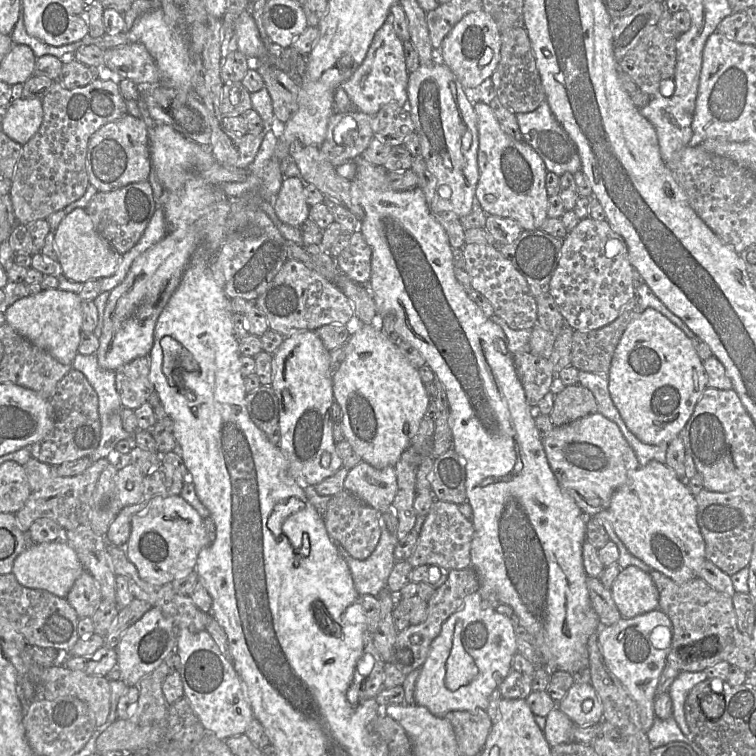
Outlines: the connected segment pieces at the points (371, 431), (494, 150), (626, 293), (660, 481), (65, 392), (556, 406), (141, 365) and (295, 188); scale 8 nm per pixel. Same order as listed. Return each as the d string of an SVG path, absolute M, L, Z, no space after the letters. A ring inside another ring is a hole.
M364 324L351 334L346 343L346 356L333 372L333 396L343 412L342 427L345 439L351 444L362 461L375 468L395 466L413 438L418 433L425 417L429 397L421 381L418 369L413 367L397 346L390 342L372 324Z
M473 101L478 126L479 180L475 196L487 215L516 221L523 230L539 229L548 217L548 170L540 155L526 142L517 141L503 131L492 108L483 101Z
M581 219L563 239L560 259L550 281L550 293L566 325L573 330L595 330L613 322L621 308L636 294L633 269L625 240L611 229L607 220Z
M655 460L633 471L611 497L608 509L615 533L628 551L676 583L697 577L706 561L705 542L697 522L697 503L685 481Z
M72 368L60 380L50 401L53 408L54 425L43 439L30 446L32 457L52 466L90 457L99 446L101 421L98 395L85 375Z
M581 384L569 385L555 395L549 417L555 427L574 422L598 412L593 393Z
M150 356L138 357L116 371L116 388L122 406L135 410L146 403L154 385L150 381Z
M285 177L273 199L277 217L285 224L301 227L309 218L309 205L305 201L304 182L301 177Z

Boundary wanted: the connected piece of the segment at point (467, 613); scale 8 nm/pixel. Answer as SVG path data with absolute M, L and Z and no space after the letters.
M479 591L470 594L465 598L462 607L443 623L440 634L430 645L428 656L416 681L415 704L426 707L433 715L441 718L445 718L450 711L486 710L493 691L499 688L507 677L517 652L512 619L490 607Z

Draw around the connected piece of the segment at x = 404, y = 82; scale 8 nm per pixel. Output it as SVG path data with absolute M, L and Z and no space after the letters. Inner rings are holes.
M389 13L383 25L376 31L363 62L340 87L357 110L374 116L388 103L408 106L408 79L403 42L395 33L393 15Z

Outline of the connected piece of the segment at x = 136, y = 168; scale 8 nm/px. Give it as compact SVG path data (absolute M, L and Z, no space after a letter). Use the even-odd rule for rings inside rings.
M126 114L100 127L88 141L86 168L89 183L98 192L109 192L148 180L151 159L146 122L142 118Z

